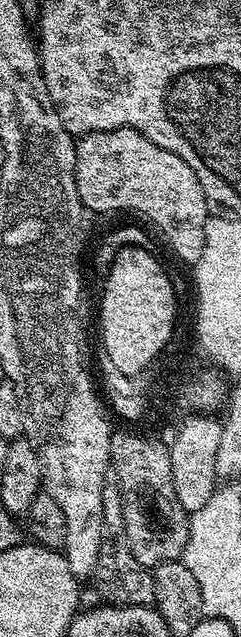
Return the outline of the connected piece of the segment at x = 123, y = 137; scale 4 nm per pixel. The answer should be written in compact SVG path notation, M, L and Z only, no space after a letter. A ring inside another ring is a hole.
M123 126L110 131L92 131L76 140L77 160L75 161L75 181L77 192L81 198L82 208L89 211L138 211L146 215L161 230L169 247L188 265L196 265L199 257L203 257L205 244L205 223L211 217L211 204L205 200L203 185L199 185L199 177L195 177L195 169L183 161L183 157L175 157L175 153L167 153L167 149L159 149L143 133Z

